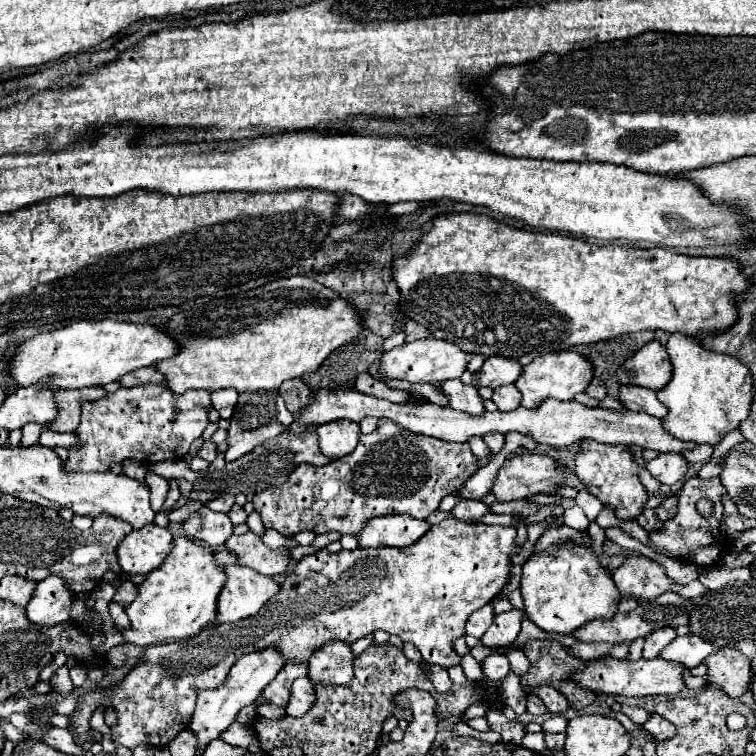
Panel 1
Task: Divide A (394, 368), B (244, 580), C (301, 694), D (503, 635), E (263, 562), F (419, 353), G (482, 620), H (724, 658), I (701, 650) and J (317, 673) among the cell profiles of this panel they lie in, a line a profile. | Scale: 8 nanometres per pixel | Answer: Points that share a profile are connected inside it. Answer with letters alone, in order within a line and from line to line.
A F
B
C
D
E
G
H
I
J

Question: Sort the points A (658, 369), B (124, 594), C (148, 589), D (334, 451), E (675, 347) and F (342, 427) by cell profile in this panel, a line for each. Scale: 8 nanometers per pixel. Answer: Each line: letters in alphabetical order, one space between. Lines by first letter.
A
B
C
D F
E

